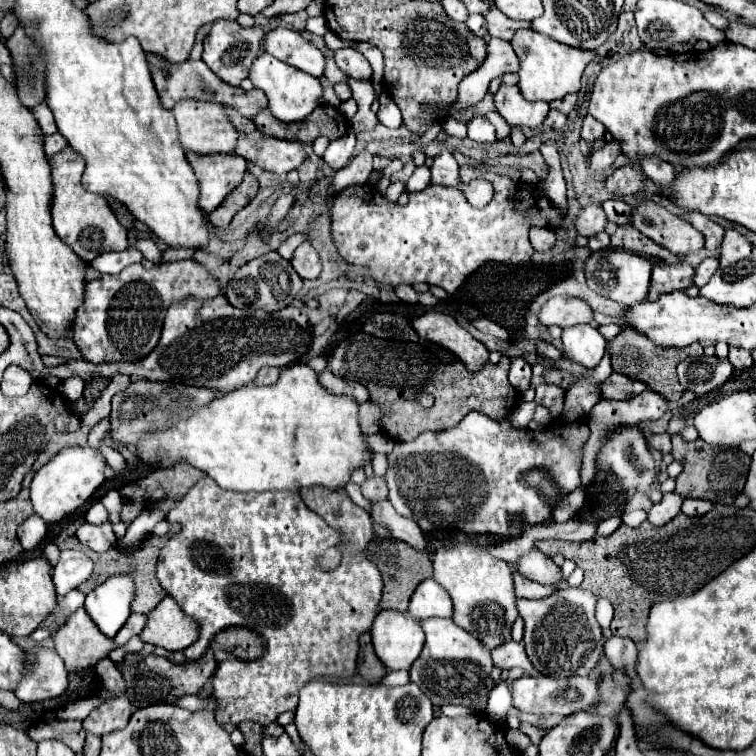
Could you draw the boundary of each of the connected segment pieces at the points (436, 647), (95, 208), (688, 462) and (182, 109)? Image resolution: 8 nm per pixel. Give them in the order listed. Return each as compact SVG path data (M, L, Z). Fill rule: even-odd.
M429 619L421 621L421 627L425 631L425 647L409 669L411 681L421 687L435 707L485 701L489 697L489 689L495 685L491 679L491 651L477 637L455 625L453 619Z
M71 147L65 151L53 155L49 159L51 165L51 175L53 175L53 207L51 207L51 217L53 217L53 227L55 233L67 243L85 263L91 263L97 255L105 251L123 251L129 247L127 243L127 231L121 227L117 217L113 215L109 203L105 197L89 193L81 185L81 175L83 175L83 159L77 155Z
M673 435L673 457L685 465L683 473L677 477L675 491L685 497L707 499L711 503L733 503L739 493L743 493L751 457L739 451L737 447L717 447L701 439L685 443L681 435Z
M179 101L173 109L171 109L175 121L177 121L177 131L179 131L179 143L183 147L183 151L191 151L197 155L213 155L213 153L233 153L235 145L237 145L237 129L231 125L231 121L227 119L225 111L221 105L217 103L205 103L205 101Z

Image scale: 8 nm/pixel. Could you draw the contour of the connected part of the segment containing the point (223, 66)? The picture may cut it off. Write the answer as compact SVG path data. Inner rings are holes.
M227 19L215 21L203 43L203 61L223 81L227 81L229 85L239 85L241 79L247 77L253 59L259 55L263 39L265 39L263 25L241 27L237 21L227 21Z

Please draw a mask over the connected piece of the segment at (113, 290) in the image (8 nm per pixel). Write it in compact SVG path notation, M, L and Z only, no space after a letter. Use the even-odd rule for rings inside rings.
M189 259L189 261L175 261L175 263L159 263L153 265L151 269L143 269L141 263L125 267L117 275L101 275L99 279L87 281L85 285L85 297L83 305L75 311L75 321L71 325L71 337L85 361L91 363L119 363L119 361L141 361L147 357L147 353L153 351L153 347L159 341L161 327L163 327L163 317L167 307L173 301L181 301L181 297L207 297L213 299L221 291L219 279L215 279L199 261Z

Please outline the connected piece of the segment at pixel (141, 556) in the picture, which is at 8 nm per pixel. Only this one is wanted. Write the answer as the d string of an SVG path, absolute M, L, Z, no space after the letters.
M149 535L133 553L125 553L117 547L111 547L109 551L115 551L115 575L127 575L133 573L135 581L135 597L131 601L133 613L149 613L153 611L159 601L167 595L167 591L159 585L155 577L155 563L159 557L159 549L169 537L155 537Z

